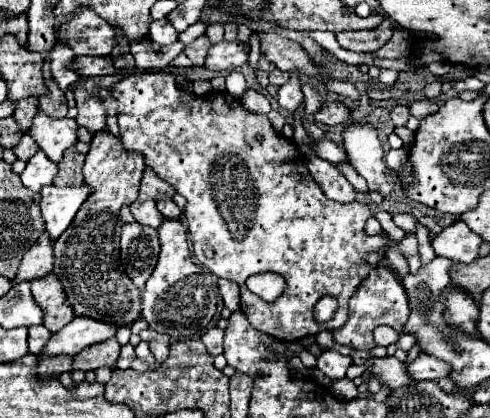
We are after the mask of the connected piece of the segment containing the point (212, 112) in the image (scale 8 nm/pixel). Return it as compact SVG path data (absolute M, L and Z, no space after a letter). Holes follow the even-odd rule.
M146 71L146 73L132 73L132 75L124 77L122 81L118 81L116 85L110 87L110 93L112 93L112 97L118 101L118 125L120 125L120 137L122 137L124 147L126 147L128 151L138 151L138 153L142 153L146 165L152 167L154 173L156 173L160 179L168 181L182 197L186 197L184 215L186 215L186 221L188 221L188 231L190 231L190 235L192 235L194 257L198 259L200 265L208 267L216 277L226 277L226 279L230 279L230 281L234 281L234 283L238 283L238 287L240 287L242 313L248 317L250 325L256 327L258 331L264 331L264 333L272 335L274 339L278 339L278 341L288 341L288 343L300 341L300 339L310 337L310 335L316 335L316 333L320 333L320 331L334 331L334 329L338 329L338 327L342 327L342 325L346 323L346 317L348 317L348 315L346 315L346 311L348 311L346 303L348 303L348 299L358 291L358 285L364 281L364 277L370 273L370 269L376 269L376 267L380 265L380 261L386 257L386 253L388 253L390 247L396 249L398 253L402 253L406 259L418 253L418 241L416 241L416 235L414 235L414 233L406 233L402 241L394 241L394 239L390 239L386 233L368 235L366 229L364 229L364 225L366 225L366 221L368 221L370 215L372 215L372 213L370 213L370 207L364 205L364 203L334 203L334 201L330 201L330 199L324 195L324 191L322 191L322 187L318 185L318 181L314 181L314 177L310 175L310 171L308 171L308 167L306 167L306 155L300 153L298 147L296 147L290 139L286 139L284 135L280 135L280 133L272 127L272 123L268 121L266 115L248 111L248 109L242 105L242 101L240 101L238 97L234 97L234 95L230 95L230 93L226 93L226 91L216 91L216 93L208 93L208 95L202 95L202 97L200 97L200 95L194 95L194 93L188 93L188 91L180 89L180 87L176 85L176 81L174 81L172 75L168 75L168 73L150 73L150 71ZM206 245L212 247L212 251L214 251L212 257L206 257L206 255L204 255L204 247L206 247ZM262 271L274 271L274 273L280 273L280 275L286 279L286 293L284 293L280 299L276 299L274 303L262 301L260 297L256 297L254 293L250 293L248 287L246 287L246 279L248 279L250 275L256 275L256 273L262 273ZM322 295L334 295L340 305L338 305L336 315L334 315L330 321L326 321L326 323L316 323L316 321L314 321L314 315L312 315L312 309L314 309L316 301L318 301Z

